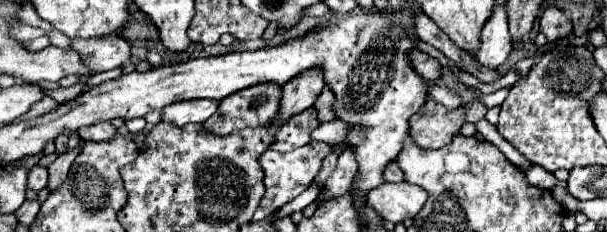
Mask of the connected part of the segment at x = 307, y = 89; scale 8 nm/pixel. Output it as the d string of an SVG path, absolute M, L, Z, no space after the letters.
M320 67L306 69L294 79L290 79L284 85L284 103L280 105L280 111L284 111L284 117L288 119L288 115L296 115L312 107L322 87L324 87L324 71Z

